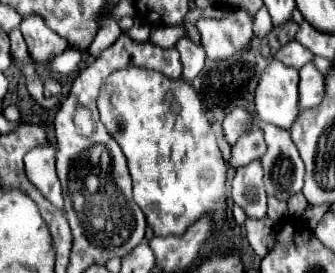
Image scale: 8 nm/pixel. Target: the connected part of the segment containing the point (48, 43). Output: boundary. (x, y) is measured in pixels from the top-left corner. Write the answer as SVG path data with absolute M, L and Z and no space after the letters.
M26 17L20 23L20 31L28 45L28 53L34 63L48 63L56 55L64 53L68 43L54 31L50 31L40 17Z

